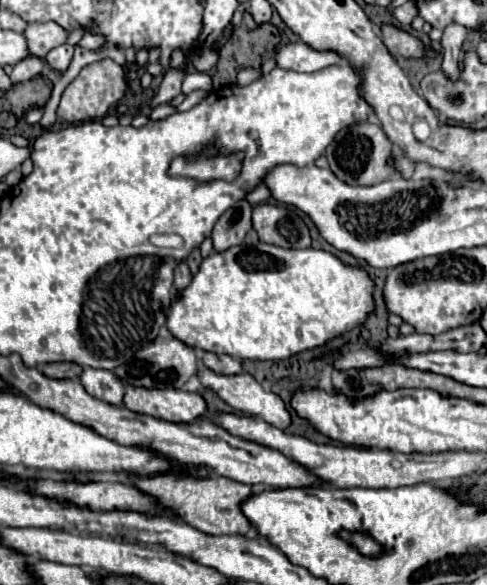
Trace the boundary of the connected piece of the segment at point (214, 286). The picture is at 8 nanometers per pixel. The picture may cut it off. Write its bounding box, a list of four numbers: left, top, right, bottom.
[166,244,376,360]

